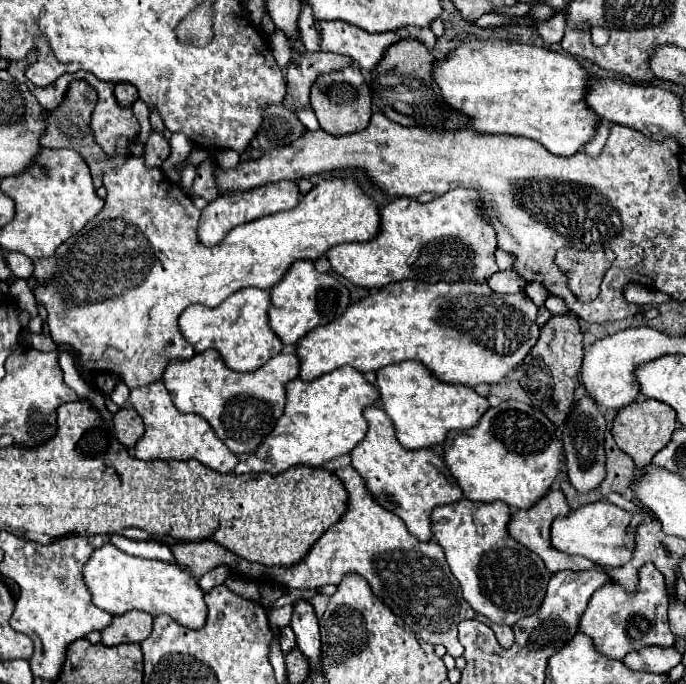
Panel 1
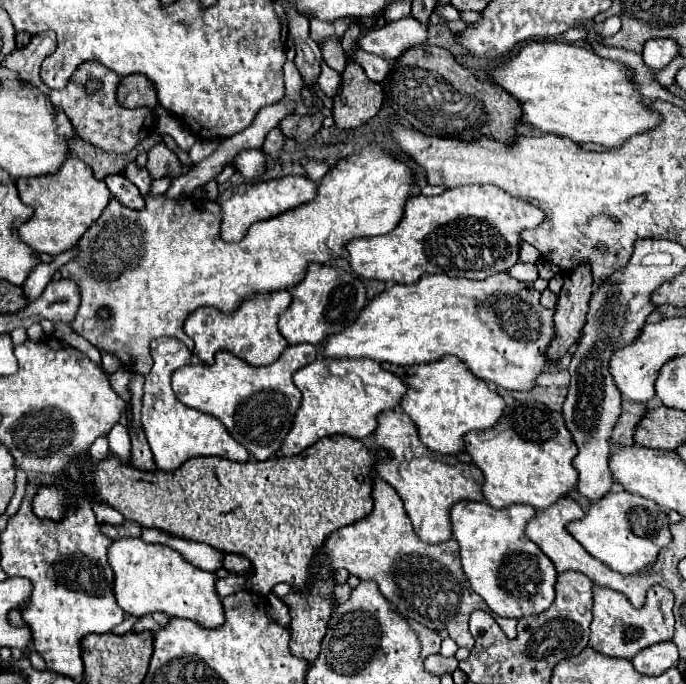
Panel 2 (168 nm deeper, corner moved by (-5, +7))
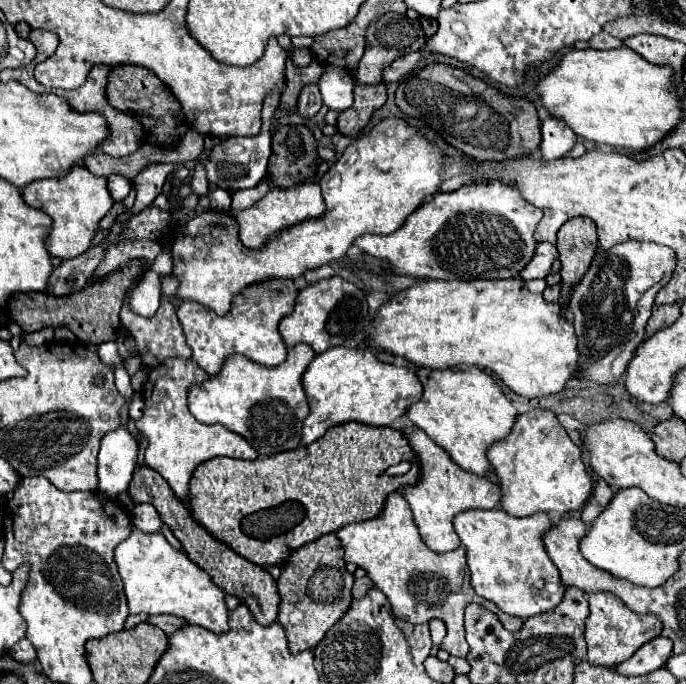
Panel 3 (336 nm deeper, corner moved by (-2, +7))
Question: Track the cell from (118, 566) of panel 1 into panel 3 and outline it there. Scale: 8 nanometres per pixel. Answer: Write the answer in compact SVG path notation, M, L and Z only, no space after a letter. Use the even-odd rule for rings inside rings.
M137 528L115 548L115 562L125 586L131 614L173 614L189 624L203 626L211 632L229 632L225 592L213 584L211 576L193 564L185 552L175 550L161 532L147 534Z

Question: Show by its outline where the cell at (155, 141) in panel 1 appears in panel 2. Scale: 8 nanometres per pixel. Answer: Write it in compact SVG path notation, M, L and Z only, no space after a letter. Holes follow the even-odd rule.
M156 144L150 152L148 152L148 162L146 162L146 170L150 172L152 178L176 178L180 174L184 174L188 170L188 166L180 164L178 156L174 152L170 152L166 148L166 144Z

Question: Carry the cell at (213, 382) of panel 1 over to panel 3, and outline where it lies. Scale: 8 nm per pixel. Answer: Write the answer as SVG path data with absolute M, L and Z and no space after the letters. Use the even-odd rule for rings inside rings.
M299 344L289 348L283 364L267 368L241 354L233 354L223 362L219 374L189 388L189 412L203 424L223 424L231 432L243 436L263 456L293 450L299 446L301 424L309 414L301 376L313 356L315 352L311 346Z

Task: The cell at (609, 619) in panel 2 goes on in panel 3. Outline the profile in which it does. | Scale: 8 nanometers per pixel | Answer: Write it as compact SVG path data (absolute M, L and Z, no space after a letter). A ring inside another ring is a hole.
M593 592L589 594L589 616L585 628L587 642L587 660L591 664L615 668L617 664L631 658L643 644L659 636L663 630L663 622L655 614L635 614L629 610L619 598L609 592Z

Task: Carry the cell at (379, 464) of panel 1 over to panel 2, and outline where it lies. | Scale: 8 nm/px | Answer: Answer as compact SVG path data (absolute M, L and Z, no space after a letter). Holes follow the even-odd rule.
M400 410L382 412L378 416L378 428L374 432L374 448L386 448L390 460L380 460L376 474L390 482L404 502L404 508L412 520L414 532L426 544L440 544L452 538L450 508L456 502L472 500L482 502L484 476L476 464L464 464L454 456L444 456L428 450L416 432L416 424Z

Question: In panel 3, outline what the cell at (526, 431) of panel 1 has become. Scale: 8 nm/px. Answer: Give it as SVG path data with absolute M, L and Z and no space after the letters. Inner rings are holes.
M545 408L519 414L509 436L487 448L487 460L499 480L501 508L511 516L531 516L535 512L561 516L581 508L593 490L581 448L573 444L557 416Z

